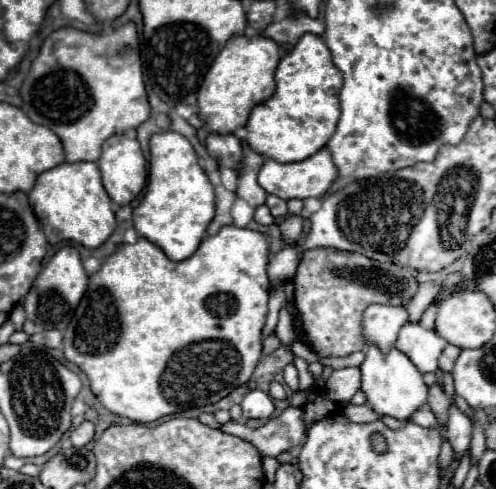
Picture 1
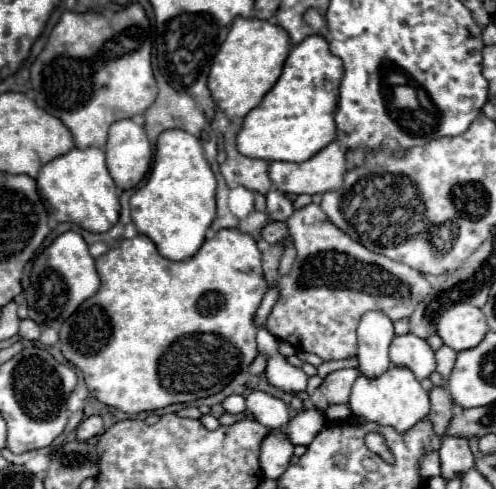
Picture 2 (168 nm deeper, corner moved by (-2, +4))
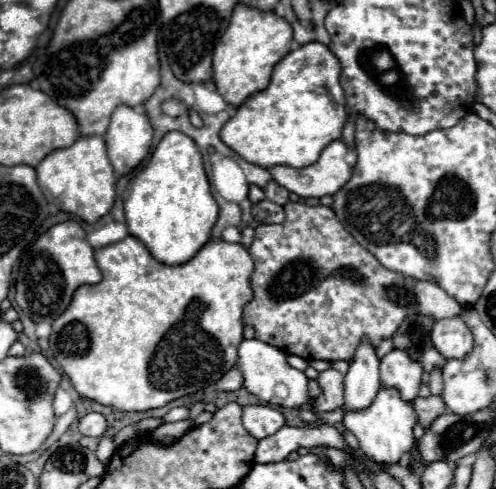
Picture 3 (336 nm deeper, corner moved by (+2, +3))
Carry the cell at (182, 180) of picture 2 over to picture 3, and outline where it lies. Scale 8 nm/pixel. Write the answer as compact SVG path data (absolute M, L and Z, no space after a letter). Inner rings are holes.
M170 131L162 137L146 167L124 191L124 215L128 233L138 237L152 257L166 265L190 261L210 239L210 231L218 221L218 203L210 193L202 155L188 135Z

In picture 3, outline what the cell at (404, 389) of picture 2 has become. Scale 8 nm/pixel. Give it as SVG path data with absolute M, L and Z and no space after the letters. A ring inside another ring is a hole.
M380 389L374 403L364 411L346 411L344 425L348 431L352 431L358 439L360 451L364 453L364 465L370 471L382 471L388 465L394 465L402 459L404 453L412 449L416 443L412 435L412 427L416 423L416 413L412 403L402 401L396 389Z

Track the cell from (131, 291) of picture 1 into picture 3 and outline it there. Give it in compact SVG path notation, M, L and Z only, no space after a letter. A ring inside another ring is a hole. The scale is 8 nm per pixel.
M128 235L126 239L122 239L118 243L96 249L94 257L102 271L102 281L96 285L82 285L80 289L76 289L76 293L72 297L72 305L68 305L68 309L60 317L56 317L56 321L52 323L52 335L50 335L50 351L52 351L54 359L58 361L58 365L62 367L62 371L70 377L70 381L72 381L74 389L80 393L80 397L92 399L100 405L112 405L120 411L148 411L148 409L164 407L166 403L178 399L178 397L192 395L192 393L204 389L208 383L218 381L224 373L228 373L234 367L234 363L238 359L238 345L244 339L242 337L242 329L244 329L242 309L252 299L250 275L254 271L254 261L240 243L226 243L222 239L214 239L214 241L206 243L190 261L176 265L176 267L166 267L166 265L158 263L156 259L152 259L148 249L136 237Z

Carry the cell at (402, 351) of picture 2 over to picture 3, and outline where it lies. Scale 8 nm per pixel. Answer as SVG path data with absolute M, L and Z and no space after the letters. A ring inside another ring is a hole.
M392 349L380 361L380 383L386 389L396 389L404 401L414 401L418 397L422 377L422 365L406 351Z

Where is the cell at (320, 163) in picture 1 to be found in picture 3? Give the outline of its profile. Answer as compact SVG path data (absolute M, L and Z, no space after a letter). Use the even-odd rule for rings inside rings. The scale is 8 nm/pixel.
M332 141L320 155L320 159L304 169L294 169L286 165L272 167L270 173L276 183L300 197L324 197L334 195L348 177L352 177L352 167L346 163L348 147L344 141Z

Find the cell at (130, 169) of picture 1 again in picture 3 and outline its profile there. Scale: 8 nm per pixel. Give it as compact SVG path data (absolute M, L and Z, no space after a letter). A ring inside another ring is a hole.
M118 105L112 113L106 147L108 159L118 175L128 175L150 153L152 123L146 113L140 113L128 105Z

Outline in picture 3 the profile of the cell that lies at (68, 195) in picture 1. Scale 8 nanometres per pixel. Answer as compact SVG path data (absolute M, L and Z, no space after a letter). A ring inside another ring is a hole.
M78 137L74 145L48 153L48 157L36 165L36 173L38 185L44 187L44 193L54 195L54 199L60 201L62 211L72 213L86 223L96 223L114 203L116 175L106 155L104 137Z

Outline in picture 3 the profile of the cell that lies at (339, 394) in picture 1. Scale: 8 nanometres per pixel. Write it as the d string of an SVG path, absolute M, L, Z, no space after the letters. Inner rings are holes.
M328 369L318 375L318 383L322 393L316 399L314 409L316 411L340 409L344 405L344 375L336 369Z

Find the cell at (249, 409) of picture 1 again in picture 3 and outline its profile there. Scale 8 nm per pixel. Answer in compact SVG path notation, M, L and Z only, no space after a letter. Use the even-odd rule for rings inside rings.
M248 405L248 407L244 407L242 421L244 421L246 431L256 439L264 439L264 437L276 433L276 429L280 429L286 423L282 411L272 407L272 405Z

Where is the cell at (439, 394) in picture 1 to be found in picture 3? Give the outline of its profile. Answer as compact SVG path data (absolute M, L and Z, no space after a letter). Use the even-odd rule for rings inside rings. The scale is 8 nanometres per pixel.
M430 395L430 397L426 397L426 399L416 397L416 399L412 401L412 405L414 405L414 409L416 409L418 423L420 423L424 429L428 429L428 427L432 425L432 421L446 411L446 405L444 405L442 397L434 397L434 395Z

